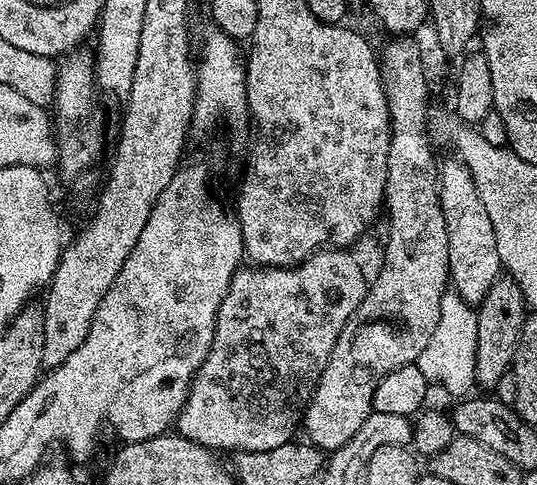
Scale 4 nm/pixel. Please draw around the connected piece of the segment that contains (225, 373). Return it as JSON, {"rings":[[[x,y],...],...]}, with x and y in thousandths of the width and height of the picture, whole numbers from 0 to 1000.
{"rings":[[[601,511],[581,524],[570,540],[547,553],[492,553],[460,544],[438,559],[434,577],[419,602],[419,619],[412,619],[412,635],[404,643],[404,668],[400,670],[393,724],[389,734],[382,734],[374,759],[365,767],[363,779],[356,788],[356,806],[348,810],[341,847],[331,858],[330,893],[335,899],[359,907],[376,920],[385,920],[402,932],[430,928],[428,932],[458,932],[462,936],[523,924],[533,911],[544,909],[551,901],[547,897],[549,885],[559,885],[566,845],[594,788],[594,777],[600,775],[601,761],[607,759],[607,746],[615,738],[615,726],[628,703],[628,693],[633,691],[635,676],[642,674],[642,664],[650,660],[683,606],[687,573],[676,567],[674,544],[654,522],[655,518],[646,511]]]}

